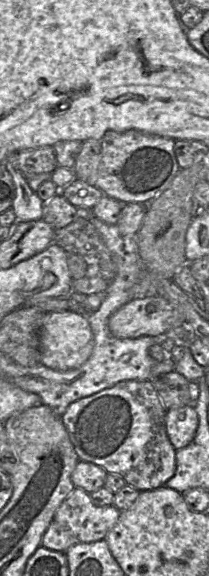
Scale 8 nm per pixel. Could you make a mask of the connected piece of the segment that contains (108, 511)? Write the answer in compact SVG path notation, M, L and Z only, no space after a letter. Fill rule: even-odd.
M74 488L56 510L51 523L42 536L40 545L65 553L68 548L78 543L102 540L117 523L120 513L121 511L113 504L110 506L95 505L90 494L80 488Z

